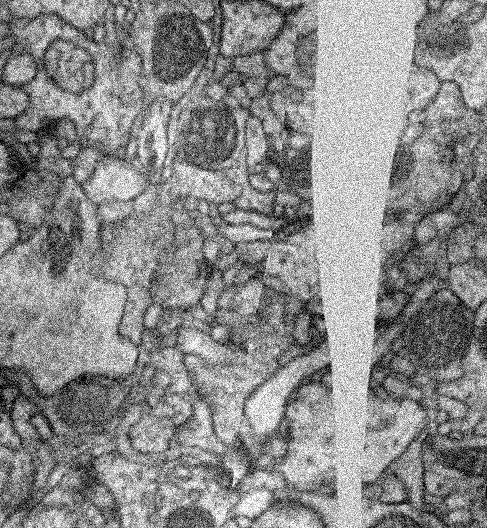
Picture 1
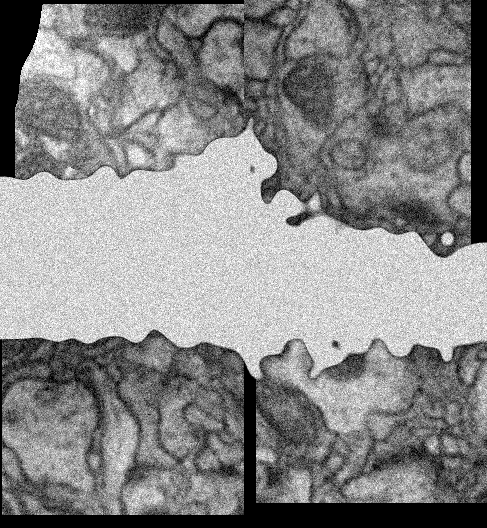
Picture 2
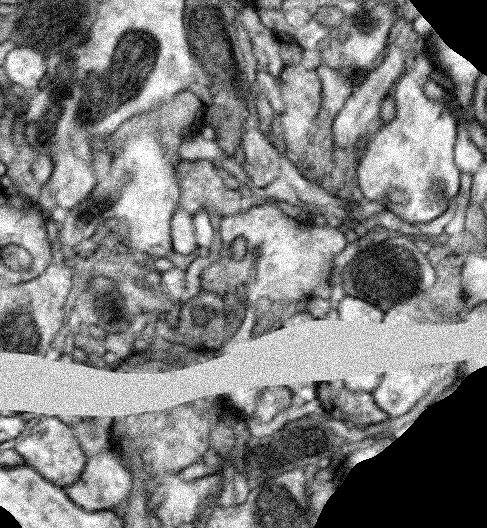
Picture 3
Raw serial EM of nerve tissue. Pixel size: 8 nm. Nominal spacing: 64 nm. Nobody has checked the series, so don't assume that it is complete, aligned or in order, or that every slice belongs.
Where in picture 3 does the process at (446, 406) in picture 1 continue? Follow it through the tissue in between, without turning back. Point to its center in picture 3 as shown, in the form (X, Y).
(465, 242)

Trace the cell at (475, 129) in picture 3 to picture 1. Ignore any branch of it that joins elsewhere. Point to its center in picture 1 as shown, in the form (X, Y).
(394, 492)

